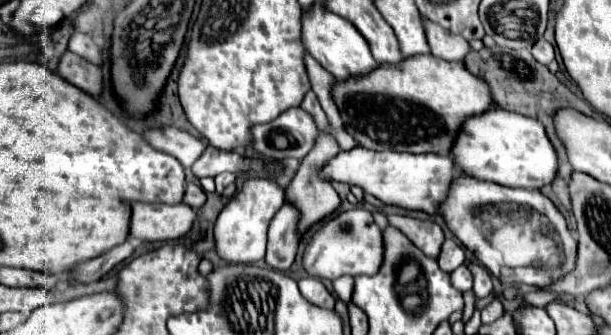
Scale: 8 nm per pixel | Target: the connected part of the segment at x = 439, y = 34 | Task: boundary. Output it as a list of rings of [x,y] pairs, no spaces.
[[[422,17],[422,23],[424,23],[426,39],[428,39],[428,45],[430,45],[430,53],[434,57],[440,57],[440,59],[446,59],[446,61],[460,61],[462,63],[462,59],[470,51],[468,41],[454,35],[454,33],[448,33],[446,29],[438,27],[436,23],[432,23],[426,17]]]

